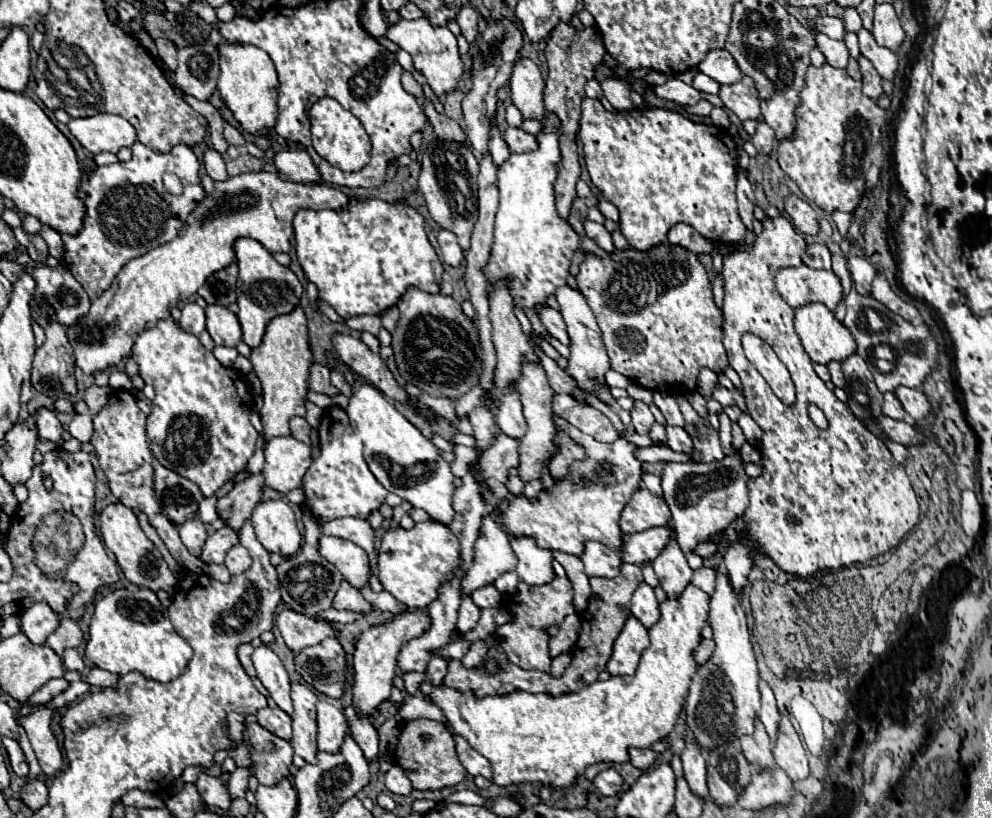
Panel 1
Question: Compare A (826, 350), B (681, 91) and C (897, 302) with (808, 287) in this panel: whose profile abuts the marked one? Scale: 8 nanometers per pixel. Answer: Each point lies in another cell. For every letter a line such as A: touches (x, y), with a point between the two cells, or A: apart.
A: touches (817, 301)
B: apart
C: apart

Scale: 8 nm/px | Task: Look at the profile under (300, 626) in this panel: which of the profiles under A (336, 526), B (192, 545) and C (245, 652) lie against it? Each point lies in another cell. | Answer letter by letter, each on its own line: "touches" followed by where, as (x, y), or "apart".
A: apart
B: apart
C: apart

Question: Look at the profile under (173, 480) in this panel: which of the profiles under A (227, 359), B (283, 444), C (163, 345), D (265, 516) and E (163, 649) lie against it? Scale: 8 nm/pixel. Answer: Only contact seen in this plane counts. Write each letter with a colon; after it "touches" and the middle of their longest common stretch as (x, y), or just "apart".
A: apart
B: apart
C: touches (182, 475)
D: apart
E: apart

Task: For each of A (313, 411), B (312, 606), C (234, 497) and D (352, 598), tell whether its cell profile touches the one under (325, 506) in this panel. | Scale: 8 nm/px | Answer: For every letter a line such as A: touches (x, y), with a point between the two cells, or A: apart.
A: touches (320, 419)
B: touches (311, 515)
C: apart
D: apart

